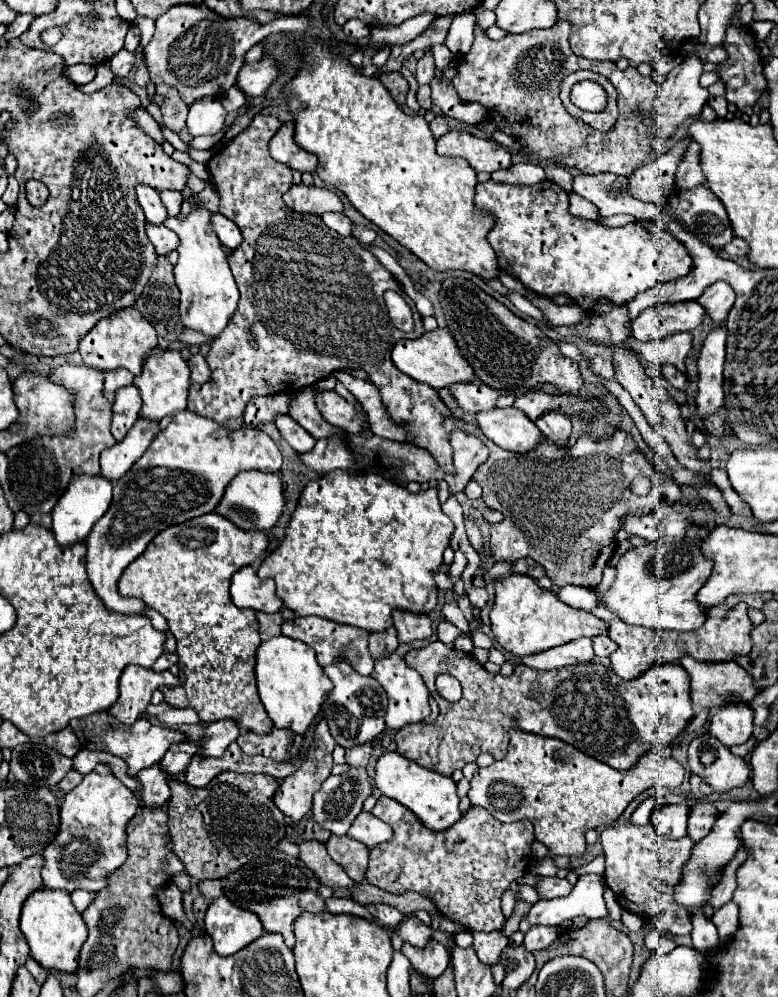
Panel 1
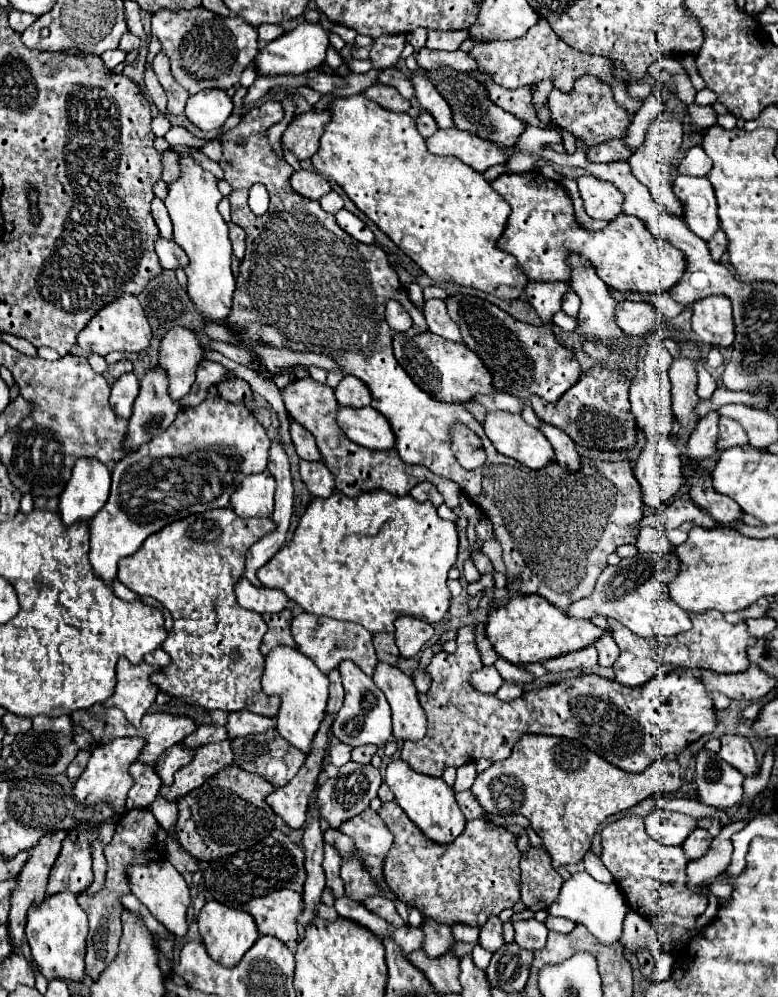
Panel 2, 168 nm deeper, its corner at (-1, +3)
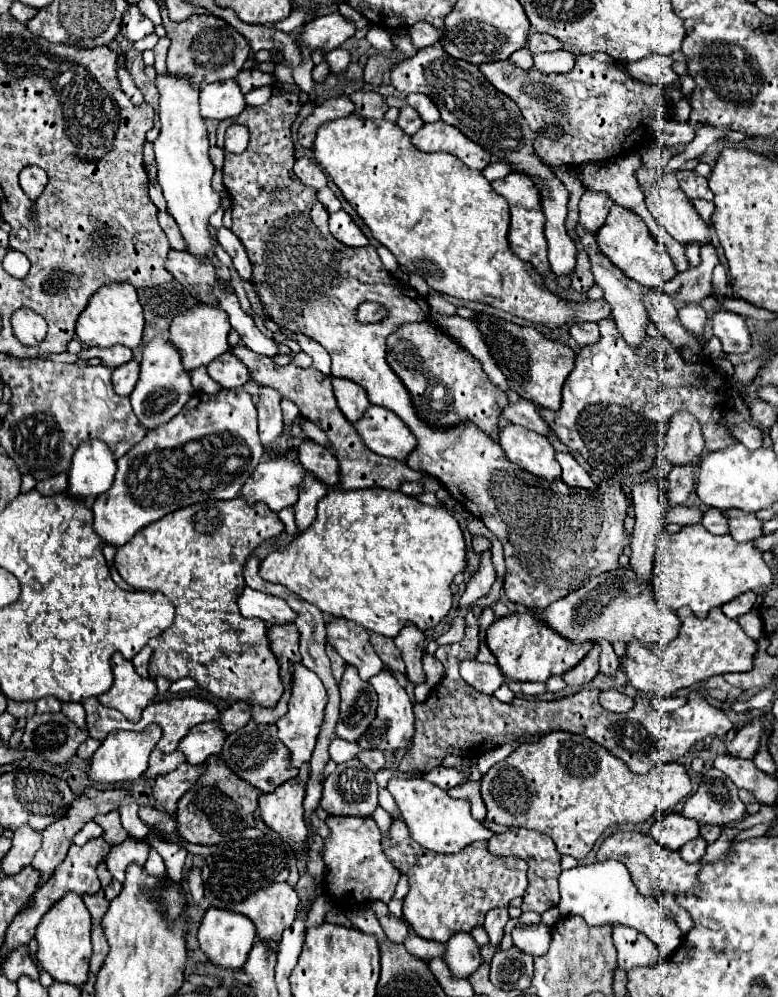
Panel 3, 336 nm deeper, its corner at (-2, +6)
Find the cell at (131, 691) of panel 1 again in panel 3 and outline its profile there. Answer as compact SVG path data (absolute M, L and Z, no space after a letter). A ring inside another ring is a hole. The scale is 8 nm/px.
M119 652L111 658L115 682L111 690L99 696L105 706L119 710L127 720L137 722L147 704L157 696L157 684L151 678L141 678L131 660L123 658Z

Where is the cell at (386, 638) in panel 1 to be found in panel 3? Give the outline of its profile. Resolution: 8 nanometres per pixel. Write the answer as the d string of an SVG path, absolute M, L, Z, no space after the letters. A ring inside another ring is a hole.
M371 634L371 644L373 644L375 652L379 654L379 658L383 660L385 666L389 666L395 672L405 674L405 662L401 660L401 654L399 654L399 650L391 638L385 638L381 634Z

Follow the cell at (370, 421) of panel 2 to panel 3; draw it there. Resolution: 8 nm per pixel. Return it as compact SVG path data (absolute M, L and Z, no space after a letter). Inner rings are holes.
M369 406L363 418L355 422L355 428L365 446L375 454L405 462L407 454L415 448L411 430L397 418L397 414L381 406Z

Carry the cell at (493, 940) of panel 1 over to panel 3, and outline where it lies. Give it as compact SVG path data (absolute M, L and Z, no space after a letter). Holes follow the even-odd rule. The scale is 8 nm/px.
M493 908L493 910L489 910L489 914L487 914L483 926L485 926L485 930L487 930L487 934L489 934L489 942L491 942L493 946L497 946L497 944L501 942L501 938L503 938L503 928L505 928L507 920L509 920L507 908Z

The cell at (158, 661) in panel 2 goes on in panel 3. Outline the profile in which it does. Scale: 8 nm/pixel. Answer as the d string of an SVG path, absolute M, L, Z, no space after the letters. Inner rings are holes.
M145 646L135 658L133 658L133 664L135 664L135 670L143 676L143 678L147 678L149 674L149 660L151 660L151 656L153 656L153 648L151 646Z

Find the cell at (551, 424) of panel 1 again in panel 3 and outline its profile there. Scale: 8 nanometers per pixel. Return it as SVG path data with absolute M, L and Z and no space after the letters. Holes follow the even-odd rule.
M557 452L557 462L563 468L561 480L569 486L581 486L581 488L595 488L595 482L591 480L591 476L585 472L585 468L573 458L573 454L569 452Z

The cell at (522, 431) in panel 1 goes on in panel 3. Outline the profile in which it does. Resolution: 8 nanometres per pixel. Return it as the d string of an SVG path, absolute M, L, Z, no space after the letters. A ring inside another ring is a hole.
M507 424L499 430L499 444L505 456L523 470L547 480L561 476L561 466L555 460L555 450L543 434L525 430L517 424Z

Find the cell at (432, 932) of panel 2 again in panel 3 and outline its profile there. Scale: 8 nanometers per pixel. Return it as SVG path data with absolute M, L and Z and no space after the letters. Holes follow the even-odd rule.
M453 934L453 938L445 942L443 960L457 978L469 978L481 966L479 948L469 934Z

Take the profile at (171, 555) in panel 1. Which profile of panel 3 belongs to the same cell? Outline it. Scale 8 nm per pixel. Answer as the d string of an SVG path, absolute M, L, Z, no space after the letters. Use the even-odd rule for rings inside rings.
M209 500L193 504L171 512L169 516L145 526L137 532L131 542L121 546L115 554L115 568L121 578L135 590L153 590L167 596L175 606L173 624L159 636L159 646L153 652L149 664L151 678L167 678L175 682L179 678L193 678L203 690L221 698L221 700L243 700L259 704L263 708L273 708L281 694L283 682L279 676L279 664L267 642L267 626L259 618L241 618L237 610L237 598L245 588L243 582L243 564L251 552L267 538L273 538L283 532L283 522L277 512L269 510L265 504L247 506L245 500Z

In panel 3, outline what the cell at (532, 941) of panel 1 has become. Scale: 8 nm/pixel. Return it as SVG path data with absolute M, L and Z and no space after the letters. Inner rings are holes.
M543 922L539 924L521 924L517 928L511 930L513 936L513 944L531 954L531 956L541 956L549 950L549 942L551 942L551 928L545 926Z

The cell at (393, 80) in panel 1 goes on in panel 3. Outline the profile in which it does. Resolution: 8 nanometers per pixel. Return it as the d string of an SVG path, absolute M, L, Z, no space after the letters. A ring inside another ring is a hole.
M357 90L349 98L355 104L355 112L363 118L383 118L389 110L385 96L381 96L375 90Z

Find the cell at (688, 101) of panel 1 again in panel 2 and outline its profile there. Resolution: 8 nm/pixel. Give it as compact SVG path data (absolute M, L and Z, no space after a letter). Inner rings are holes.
M668 111L666 119L660 119L660 121L652 121L648 131L646 131L646 141L644 145L640 145L636 149L636 153L632 153L632 157L628 159L630 167L632 167L632 175L648 187L652 199L666 211L666 213L672 213L676 217L684 217L684 207L680 203L680 199L674 195L672 191L672 173L670 173L670 167L672 163L676 161L676 155L680 151L680 145L682 145L682 123L680 123L680 117L674 113L674 111Z

